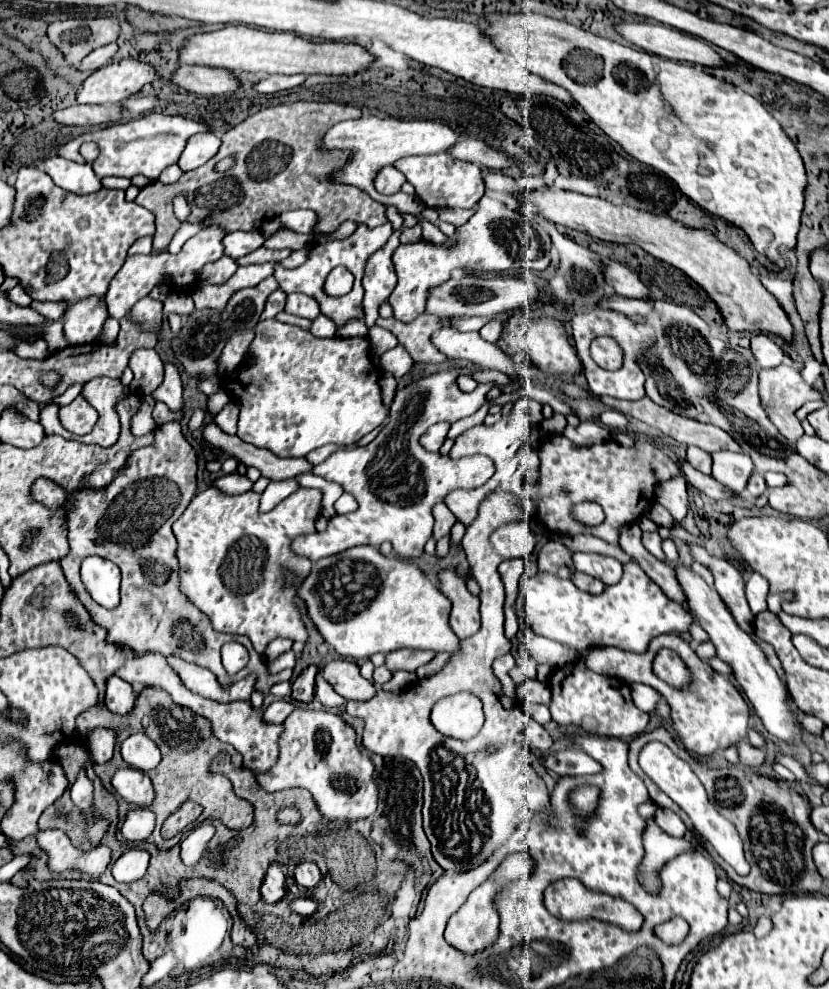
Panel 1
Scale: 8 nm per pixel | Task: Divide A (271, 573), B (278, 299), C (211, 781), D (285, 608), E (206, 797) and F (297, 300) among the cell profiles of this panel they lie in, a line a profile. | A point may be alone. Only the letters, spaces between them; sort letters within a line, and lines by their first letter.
A D
B
C E
F

